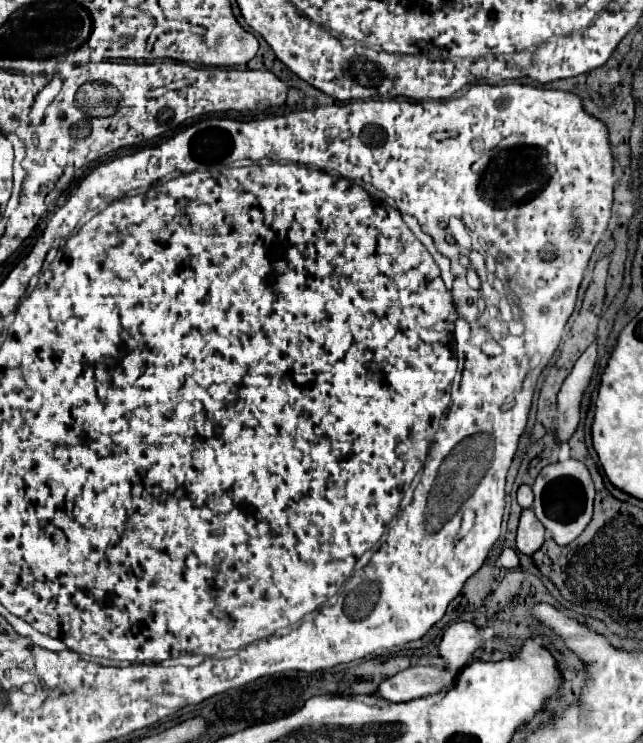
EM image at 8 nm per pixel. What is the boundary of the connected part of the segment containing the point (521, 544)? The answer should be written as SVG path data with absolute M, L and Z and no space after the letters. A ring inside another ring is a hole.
M522 510L518 536L516 536L516 550L526 554L526 556L532 556L538 548L542 548L544 540L546 540L546 530L536 520L534 512L532 510Z

